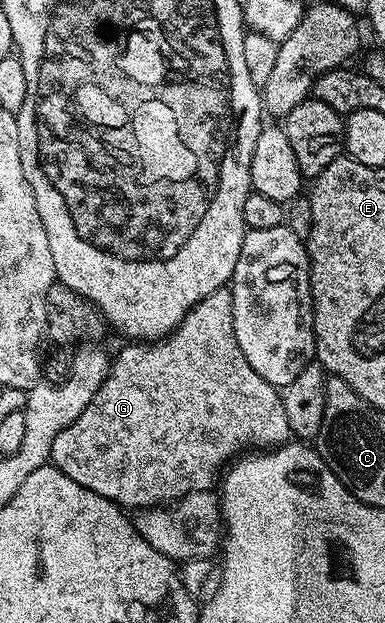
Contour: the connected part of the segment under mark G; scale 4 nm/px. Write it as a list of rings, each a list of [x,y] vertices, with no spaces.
[[[223,289],[208,293],[208,297],[198,302],[166,338],[151,342],[149,345],[126,346],[130,347],[124,348],[119,353],[118,359],[116,355],[109,375],[100,385],[96,397],[92,397],[88,409],[84,409],[84,413],[80,413],[80,417],[76,417],[76,421],[72,421],[72,425],[68,425],[68,429],[64,429],[60,437],[56,437],[56,441],[52,441],[50,463],[58,467],[60,473],[72,477],[76,485],[84,485],[84,489],[92,489],[92,493],[100,493],[100,497],[111,499],[123,509],[161,507],[168,503],[175,503],[177,499],[191,495],[194,491],[211,490],[219,482],[227,464],[239,453],[247,449],[273,449],[281,447],[283,443],[291,442],[292,436],[288,429],[288,416],[284,413],[282,391],[273,387],[268,381],[264,381],[264,377],[260,377],[260,373],[256,373],[256,369],[248,365],[244,353],[240,353],[240,344],[236,341],[236,329],[232,325],[230,290]]]

